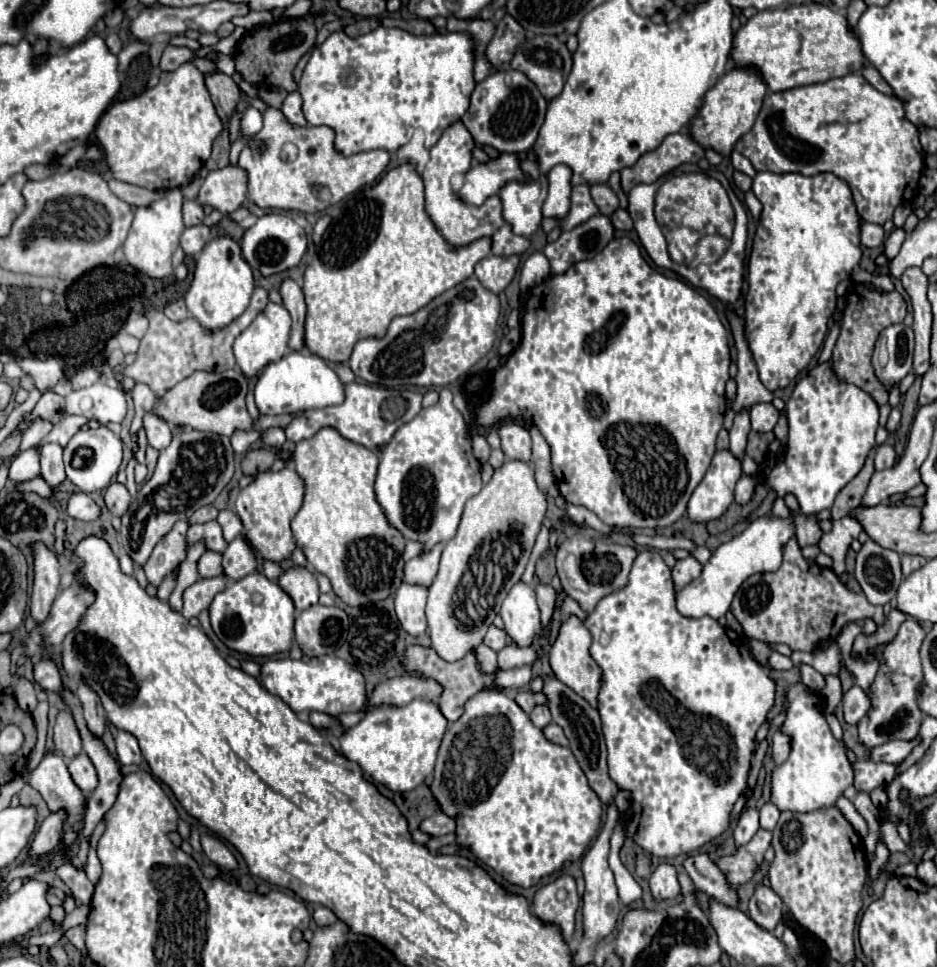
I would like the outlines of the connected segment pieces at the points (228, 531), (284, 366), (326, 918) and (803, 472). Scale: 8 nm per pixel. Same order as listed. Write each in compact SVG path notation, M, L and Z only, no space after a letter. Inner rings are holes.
M219 510L219 514L217 514L215 520L217 520L219 526L223 528L223 538L225 538L227 544L233 542L233 540L243 532L243 524L241 524L241 520L239 520L237 514L231 512L231 510Z
M303 350L285 354L279 362L271 362L261 370L255 386L255 404L259 414L295 414L309 408L323 408L331 404L343 404L345 386L335 370L319 356Z
M317 906L315 908L315 914L313 914L313 920L317 922L317 926L331 926L331 924L337 922L337 916L329 908Z
M821 364L815 366L813 370L803 376L789 402L787 402L787 418L789 418L789 436L787 436L787 452L785 460L781 464L775 464L773 470L767 476L767 484L777 490L777 494L783 498L785 494L795 494L799 500L799 508L807 518L815 518L821 510L831 508L837 494L861 472L865 466L865 460L875 446L875 430L877 430L877 420L879 420L879 408L875 400L859 390L853 384L839 382L837 376L831 370L831 364Z

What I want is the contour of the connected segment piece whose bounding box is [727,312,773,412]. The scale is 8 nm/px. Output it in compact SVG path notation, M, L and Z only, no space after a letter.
M727 312L731 328L733 328L733 336L735 336L735 346L737 346L737 366L739 366L739 374L737 374L737 396L733 402L733 410L749 410L753 404L759 402L771 402L773 394L759 382L757 376L757 368L755 362L751 358L751 352L747 348L745 336L743 336L743 318L739 318L733 312Z

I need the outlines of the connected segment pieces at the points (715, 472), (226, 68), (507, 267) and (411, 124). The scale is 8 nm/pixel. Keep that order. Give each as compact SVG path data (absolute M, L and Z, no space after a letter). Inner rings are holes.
M729 450L717 452L705 478L693 490L687 504L687 518L701 524L717 520L733 502L733 490L741 474L741 462Z
M217 52L215 64L217 64L217 68L219 68L221 72L225 72L225 74L233 76L233 72L235 72L235 64L233 64L233 58L231 58L231 56L225 56L225 54Z
M491 254L477 262L477 278L487 290L499 294L513 280L517 266L519 266L519 256L507 258L507 256Z
M383 26L357 38L349 38L345 32L333 32L311 52L301 76L299 92L303 96L303 112L309 124L325 124L335 130L335 148L345 156L377 148L393 152L411 140L415 128L425 132L425 146L431 148L443 130L467 112L469 96L475 88L473 66L475 42L467 32L413 36L405 30Z

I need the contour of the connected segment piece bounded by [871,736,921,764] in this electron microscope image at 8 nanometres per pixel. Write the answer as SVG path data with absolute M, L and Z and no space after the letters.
M913 738L911 742L903 742L903 740L891 740L891 742L885 742L877 748L871 750L871 760L873 762L889 762L889 764L899 764L903 762L911 750L921 742L921 738Z

